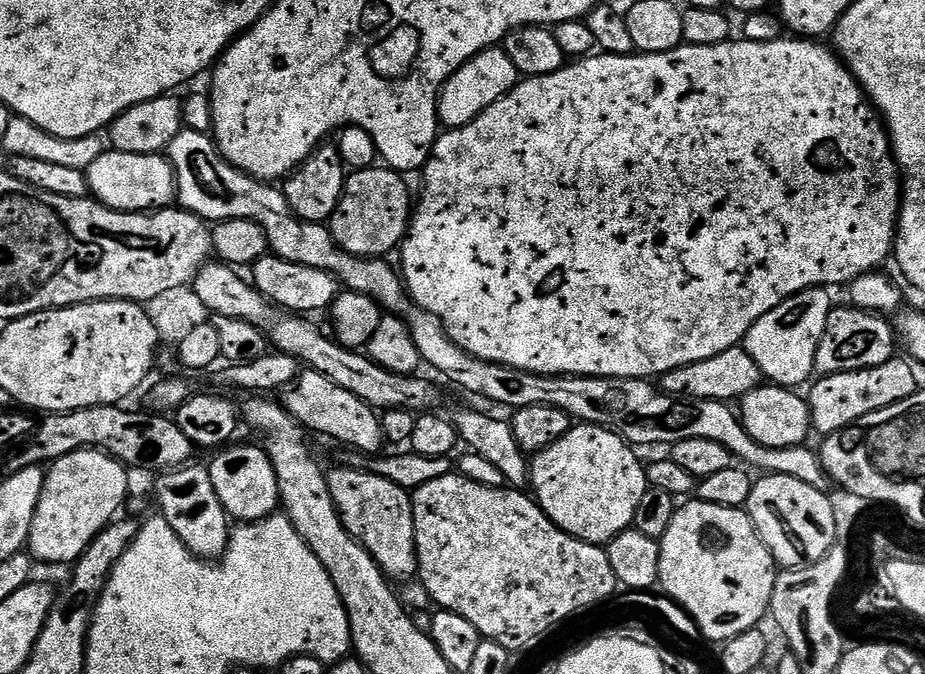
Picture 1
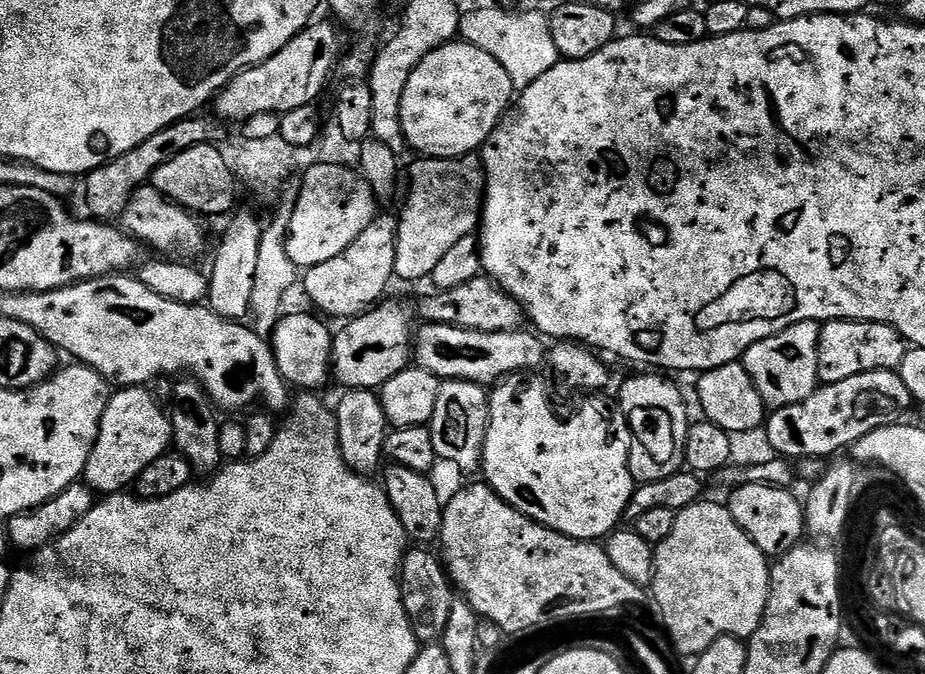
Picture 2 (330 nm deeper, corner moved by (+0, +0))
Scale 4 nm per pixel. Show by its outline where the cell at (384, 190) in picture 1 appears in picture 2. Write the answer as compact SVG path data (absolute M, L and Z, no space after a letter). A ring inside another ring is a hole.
M377 215L370 226L366 226L366 230L362 230L362 234L358 234L358 238L354 238L354 242L350 242L342 254L338 254L338 258L330 258L330 262L322 262L303 273L302 288L304 284L305 294L321 308L319 311L325 317L355 318L369 311L370 306L384 296L382 294L387 290L388 283L393 283L396 270L397 223L395 215Z

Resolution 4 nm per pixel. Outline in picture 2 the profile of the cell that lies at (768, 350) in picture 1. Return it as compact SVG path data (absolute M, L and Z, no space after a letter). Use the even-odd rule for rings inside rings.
M807 320L801 324L790 326L762 342L754 342L750 350L746 350L742 357L744 369L754 378L754 386L758 386L758 394L762 394L765 405L773 409L785 408L791 404L802 402L810 398L810 394L818 387L816 375L818 374L818 338L821 325L815 320Z

